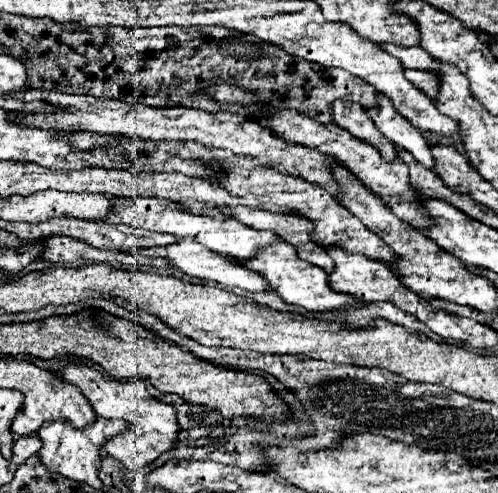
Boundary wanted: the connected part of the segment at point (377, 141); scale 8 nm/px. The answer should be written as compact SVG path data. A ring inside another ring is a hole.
M337 100L333 104L333 122L351 132L355 138L371 142L381 152L385 162L393 162L397 158L395 144L375 128L373 120L367 114L367 108L361 108L361 104Z

